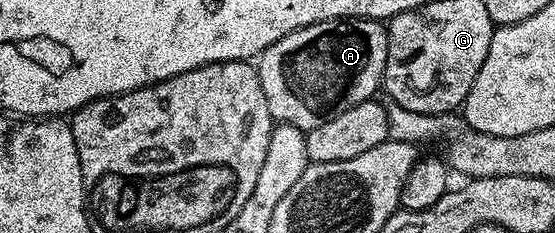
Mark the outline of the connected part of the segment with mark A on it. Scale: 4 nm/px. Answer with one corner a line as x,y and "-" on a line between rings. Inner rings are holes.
325,20
304,26
265,48
257,57
256,67
271,116
277,123
291,124
307,133
316,126
324,126
328,118
336,118
336,114
344,114
344,110
352,110
352,106
371,99
374,91
383,87
382,75
388,58
386,30
387,25
376,20

